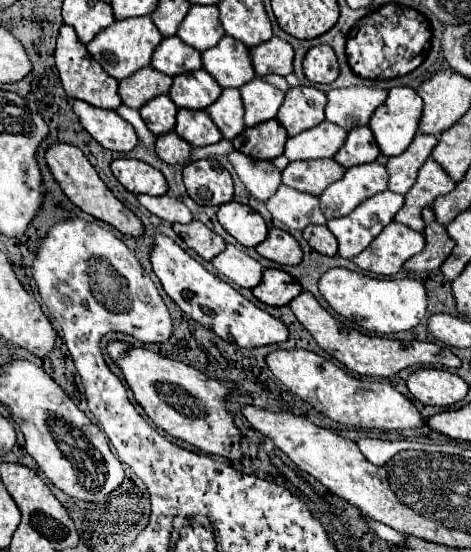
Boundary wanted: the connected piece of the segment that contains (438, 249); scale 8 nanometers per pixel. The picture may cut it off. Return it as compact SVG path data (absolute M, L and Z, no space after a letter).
M424 208L422 218L426 222L426 228L422 232L424 238L426 238L426 246L420 254L416 254L414 258L410 258L404 264L406 272L432 272L432 270L438 270L440 264L446 260L446 252L450 256L450 252L454 248L454 242L448 236L446 228L434 220L432 208Z

